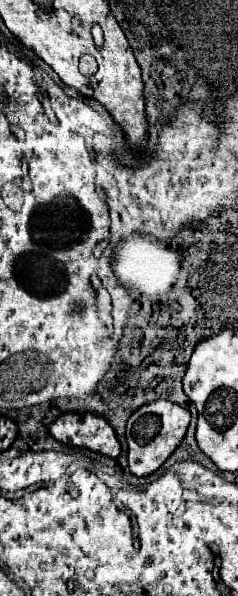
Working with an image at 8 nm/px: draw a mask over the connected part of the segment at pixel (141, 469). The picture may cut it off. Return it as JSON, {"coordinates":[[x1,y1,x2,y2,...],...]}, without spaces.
{"coordinates":[[154,401,142,405,134,415,130,415,126,425,126,441,128,441,128,467,130,473,136,477,146,477,154,473,178,447,186,433,186,425,190,423,190,411,180,407,178,403,168,401]]}

